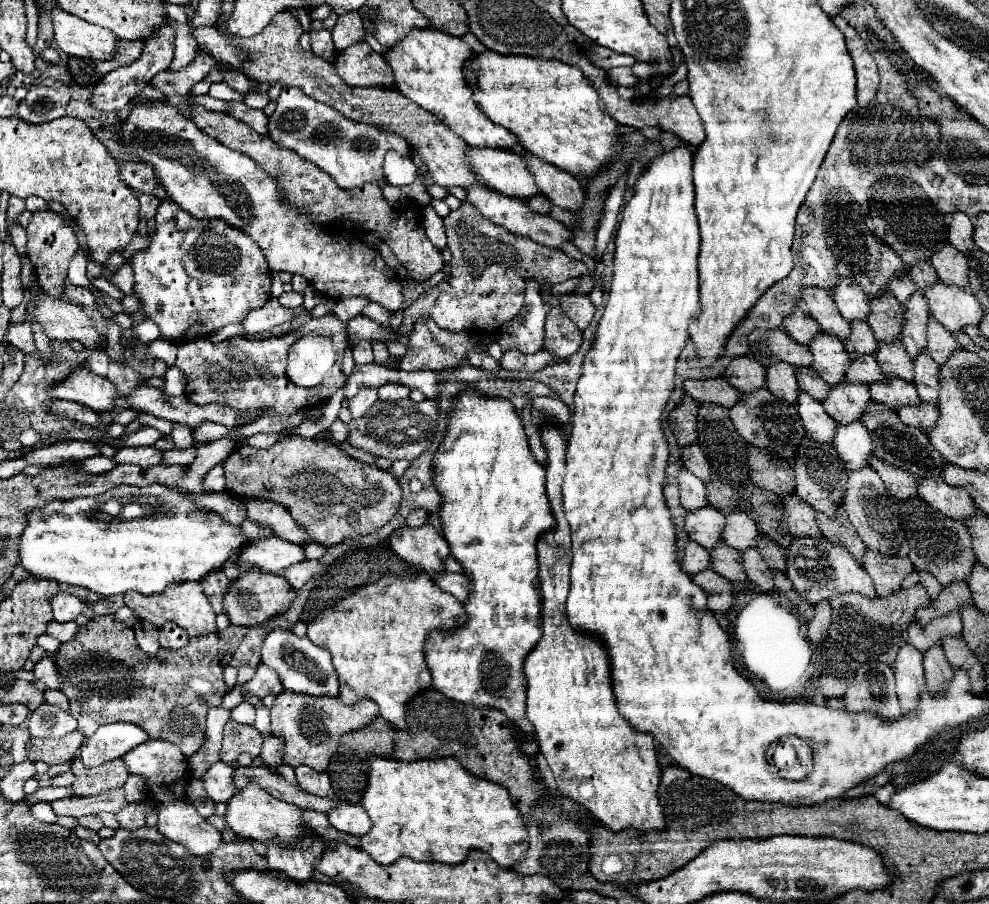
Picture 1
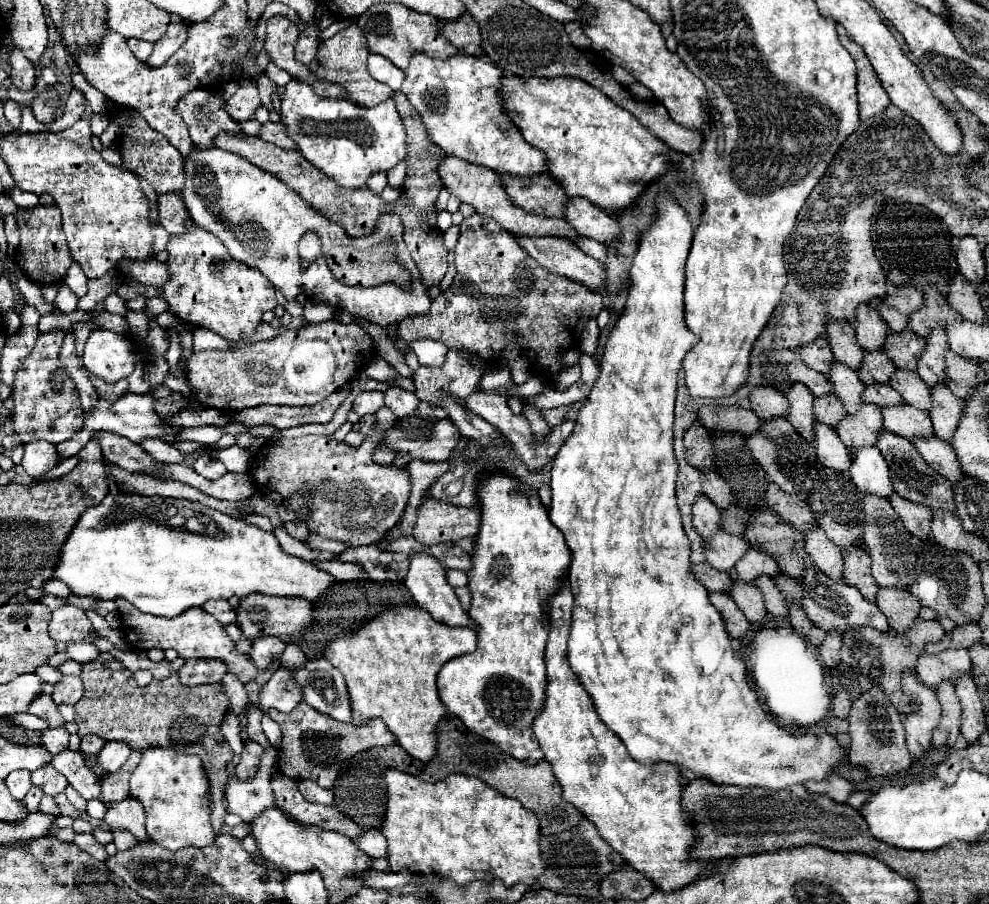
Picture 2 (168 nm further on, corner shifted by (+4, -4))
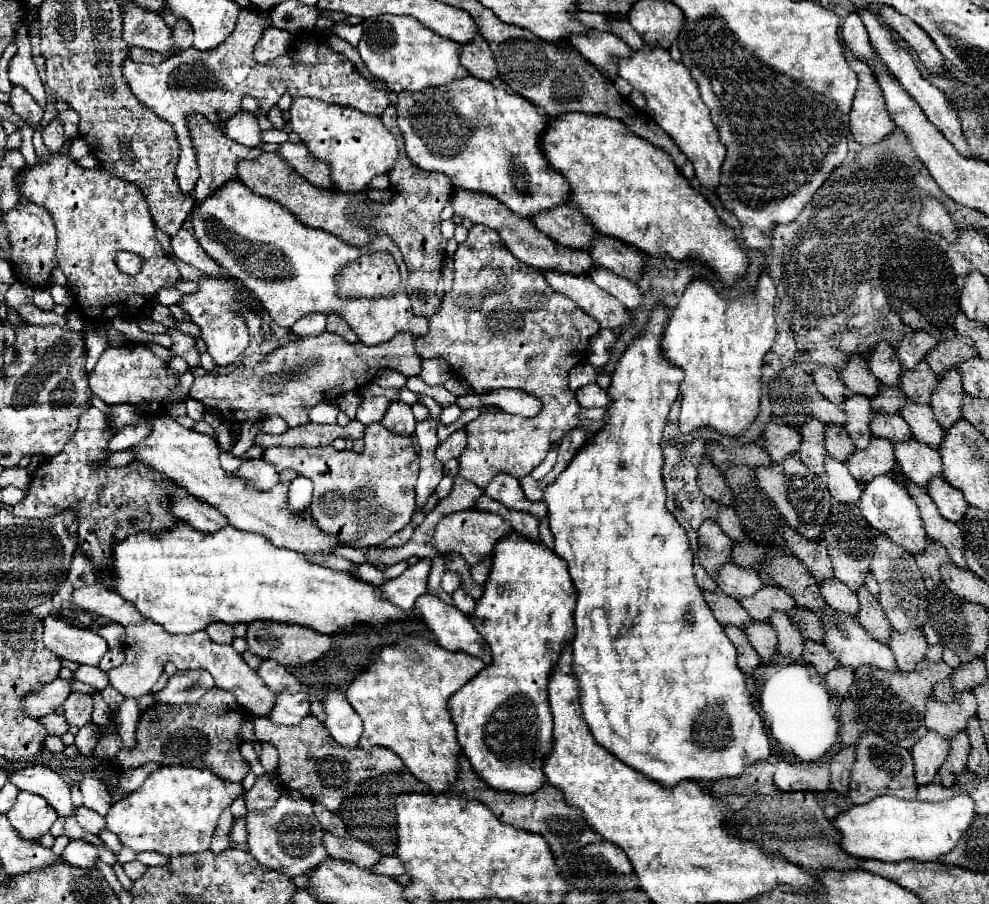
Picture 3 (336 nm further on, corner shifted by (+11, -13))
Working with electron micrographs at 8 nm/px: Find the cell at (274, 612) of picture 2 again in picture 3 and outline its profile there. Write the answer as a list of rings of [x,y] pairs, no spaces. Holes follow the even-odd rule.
[[[256,621],[248,625],[248,649],[258,655],[260,659],[274,659],[278,665],[284,667],[300,667],[316,663],[332,649],[332,639],[328,635],[320,635],[308,627],[290,625],[287,623],[274,623],[270,621]]]

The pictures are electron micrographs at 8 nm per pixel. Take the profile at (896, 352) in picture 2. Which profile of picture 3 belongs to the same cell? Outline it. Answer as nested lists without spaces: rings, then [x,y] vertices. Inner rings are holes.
[[[922,361],[916,369],[902,371],[900,377],[900,389],[906,393],[906,397],[914,403],[930,405],[928,397],[932,395],[932,385],[936,385],[936,375],[932,369],[928,369],[928,363]]]

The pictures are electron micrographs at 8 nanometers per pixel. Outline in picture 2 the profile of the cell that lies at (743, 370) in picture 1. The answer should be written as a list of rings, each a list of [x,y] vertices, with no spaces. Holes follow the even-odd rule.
[[[761,384],[751,388],[749,396],[749,406],[759,418],[773,418],[773,416],[787,416],[787,398],[775,390],[773,386]]]

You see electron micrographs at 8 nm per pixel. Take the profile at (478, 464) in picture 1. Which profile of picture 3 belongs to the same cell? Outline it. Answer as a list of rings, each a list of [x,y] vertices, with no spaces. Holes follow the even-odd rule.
[[[514,531],[504,537],[492,555],[490,579],[484,585],[484,597],[476,603],[472,621],[492,649],[492,665],[484,667],[450,699],[450,713],[458,729],[458,743],[472,769],[484,783],[496,791],[528,795],[540,789],[548,779],[542,771],[544,759],[552,751],[552,713],[548,705],[548,673],[560,657],[560,649],[574,639],[576,589],[568,575],[566,561],[542,543],[526,541]]]

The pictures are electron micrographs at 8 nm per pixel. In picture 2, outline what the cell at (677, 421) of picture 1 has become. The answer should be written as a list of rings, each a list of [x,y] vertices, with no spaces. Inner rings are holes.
[[[693,422],[691,428],[683,436],[687,462],[699,470],[713,466],[713,444],[709,438],[709,430],[699,422]]]

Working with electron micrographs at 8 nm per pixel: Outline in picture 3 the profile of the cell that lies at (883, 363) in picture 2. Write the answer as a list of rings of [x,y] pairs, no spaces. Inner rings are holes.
[[[880,385],[880,393],[870,399],[870,403],[876,413],[900,413],[900,409],[906,405],[906,399],[900,387]]]

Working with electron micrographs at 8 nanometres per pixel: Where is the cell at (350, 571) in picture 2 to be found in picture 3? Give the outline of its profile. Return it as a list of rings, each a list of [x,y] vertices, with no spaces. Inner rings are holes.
[[[420,559],[418,563],[410,565],[400,577],[390,579],[388,583],[384,583],[380,587],[382,595],[390,603],[394,603],[394,605],[398,605],[402,609],[412,609],[416,599],[426,593],[430,565],[432,565],[430,559]]]

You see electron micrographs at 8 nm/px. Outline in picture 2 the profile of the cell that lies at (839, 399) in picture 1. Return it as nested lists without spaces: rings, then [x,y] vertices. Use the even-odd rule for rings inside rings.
[[[859,404],[859,412],[855,416],[845,416],[839,420],[839,428],[835,432],[843,440],[843,444],[851,450],[857,450],[865,444],[875,444],[877,434],[883,430],[881,410],[875,404]]]

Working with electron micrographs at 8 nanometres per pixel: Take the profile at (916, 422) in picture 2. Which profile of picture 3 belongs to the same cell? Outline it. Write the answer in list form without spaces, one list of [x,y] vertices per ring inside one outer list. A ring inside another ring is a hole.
[[[916,439],[894,443],[894,455],[904,477],[922,489],[928,489],[934,477],[944,477],[940,453],[928,445],[918,443]]]

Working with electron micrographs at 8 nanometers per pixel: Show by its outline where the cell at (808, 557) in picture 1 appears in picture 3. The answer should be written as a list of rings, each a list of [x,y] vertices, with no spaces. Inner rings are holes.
[[[832,611],[832,617],[820,617],[826,625],[826,649],[834,653],[834,657],[850,669],[858,669],[862,665],[878,667],[884,671],[896,671],[896,659],[888,645],[874,641],[860,623],[852,621],[848,615]]]

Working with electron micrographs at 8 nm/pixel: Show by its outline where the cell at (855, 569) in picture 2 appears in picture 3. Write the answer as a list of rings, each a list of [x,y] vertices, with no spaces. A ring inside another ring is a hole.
[[[860,587],[858,591],[858,601],[860,601],[860,613],[858,613],[858,623],[868,631],[868,635],[880,643],[890,643],[892,627],[884,611],[880,609],[878,599],[874,599],[866,587]]]

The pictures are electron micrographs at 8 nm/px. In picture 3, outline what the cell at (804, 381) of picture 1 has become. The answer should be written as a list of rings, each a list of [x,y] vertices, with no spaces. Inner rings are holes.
[[[830,425],[826,427],[826,451],[830,457],[844,463],[856,451],[856,447],[852,445],[852,439],[848,437],[846,429],[838,425]]]

